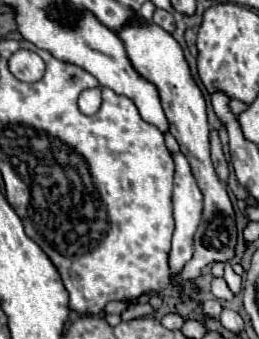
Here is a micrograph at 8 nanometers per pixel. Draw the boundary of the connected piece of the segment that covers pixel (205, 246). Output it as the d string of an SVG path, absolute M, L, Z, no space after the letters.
M135 18L127 26L123 26L123 30L119 32L119 38L123 40L129 62L133 64L137 74L157 88L165 116L169 120L169 132L179 142L181 152L189 160L193 176L195 176L195 180L197 180L197 184L203 192L203 216L201 216L201 222L199 222L199 228L197 228L195 252L193 252L193 258L185 264L181 278L189 280L189 264L223 262L225 264L225 280L227 280L229 288L237 294L241 290L241 276L237 276L233 272L233 268L229 266L229 262L235 258L235 246L237 246L235 212L233 212L231 200L227 196L225 184L221 184L221 180L217 178L213 164L211 164L211 156L209 156L209 132L211 132L211 128L209 128L209 122L207 122L205 100L203 100L201 90L197 88L197 84L191 78L183 50L179 46L179 42L169 32L165 32L157 24L147 24L143 18Z

